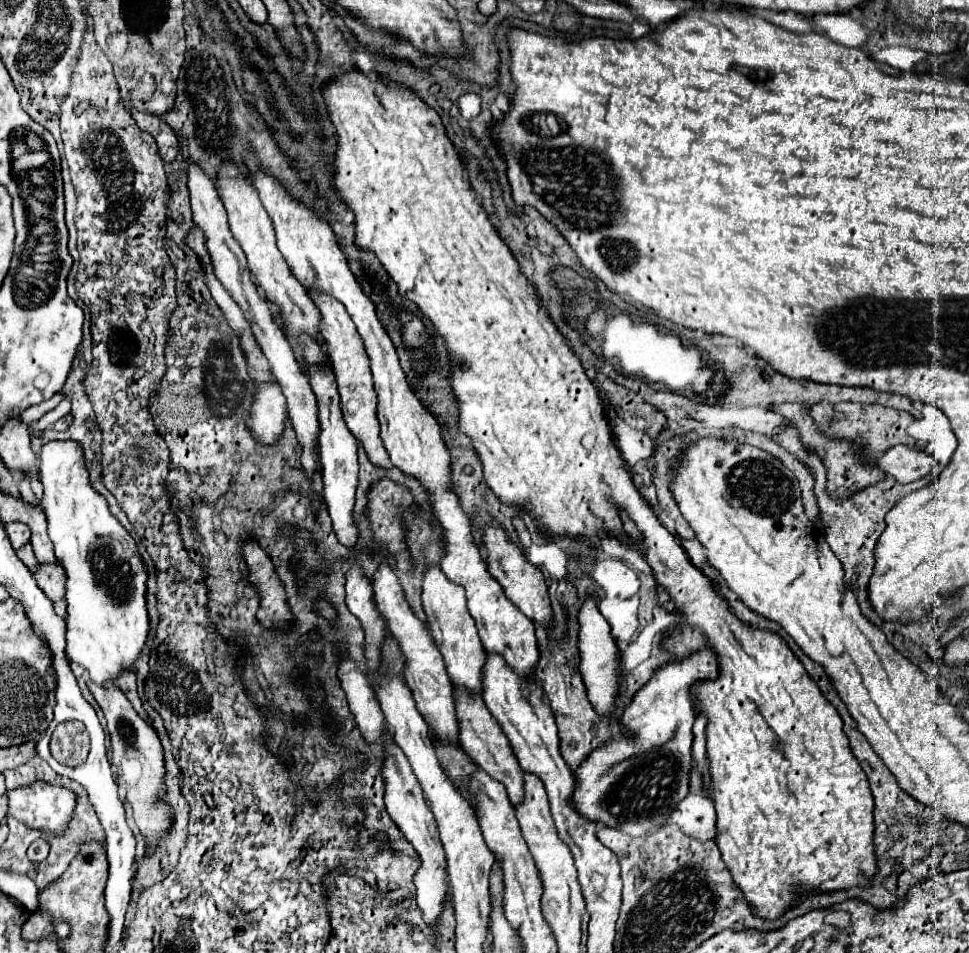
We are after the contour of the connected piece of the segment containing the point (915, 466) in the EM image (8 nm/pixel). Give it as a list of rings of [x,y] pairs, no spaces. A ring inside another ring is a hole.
[[[895,445],[875,461],[885,475],[895,477],[899,483],[911,483],[925,477],[935,463],[933,455],[907,445]]]

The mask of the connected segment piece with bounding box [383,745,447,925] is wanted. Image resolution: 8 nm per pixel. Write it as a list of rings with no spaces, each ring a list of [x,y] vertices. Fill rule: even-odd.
[[[387,745],[387,761],[385,761],[385,769],[383,769],[383,777],[385,777],[385,807],[391,815],[391,819],[397,823],[397,827],[401,829],[401,833],[411,841],[411,845],[417,849],[423,865],[415,875],[415,887],[417,887],[417,905],[423,911],[423,919],[427,925],[437,923],[443,907],[443,899],[447,895],[447,871],[445,871],[445,853],[443,853],[443,845],[439,841],[439,831],[437,831],[437,823],[435,817],[423,797],[421,785],[417,781],[417,777],[411,771],[411,765],[407,761],[407,757],[403,755],[403,751],[397,745]]]

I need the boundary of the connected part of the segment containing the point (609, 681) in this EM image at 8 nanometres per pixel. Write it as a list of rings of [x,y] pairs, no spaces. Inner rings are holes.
[[[585,599],[583,607],[579,611],[579,623],[581,623],[581,631],[579,631],[581,665],[579,665],[579,671],[583,675],[589,701],[593,703],[597,713],[605,715],[605,713],[615,709],[615,705],[613,705],[613,697],[615,697],[615,689],[617,689],[617,647],[615,647],[615,639],[611,637],[611,627],[605,621],[605,617],[599,613],[595,599]]]

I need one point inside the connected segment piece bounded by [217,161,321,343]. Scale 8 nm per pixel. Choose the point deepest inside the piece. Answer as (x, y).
(250, 224)

